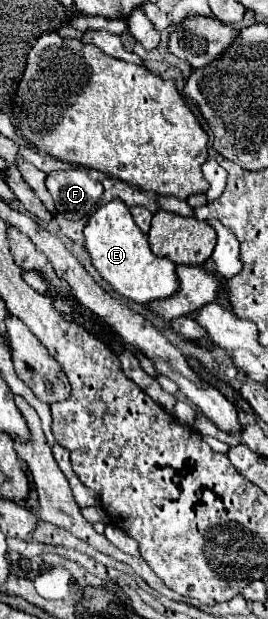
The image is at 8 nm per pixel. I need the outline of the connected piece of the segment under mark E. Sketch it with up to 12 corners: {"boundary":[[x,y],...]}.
{"boundary":[[113,199],[85,227],[99,275],[135,303],[179,291],[177,265],[151,253]]}

